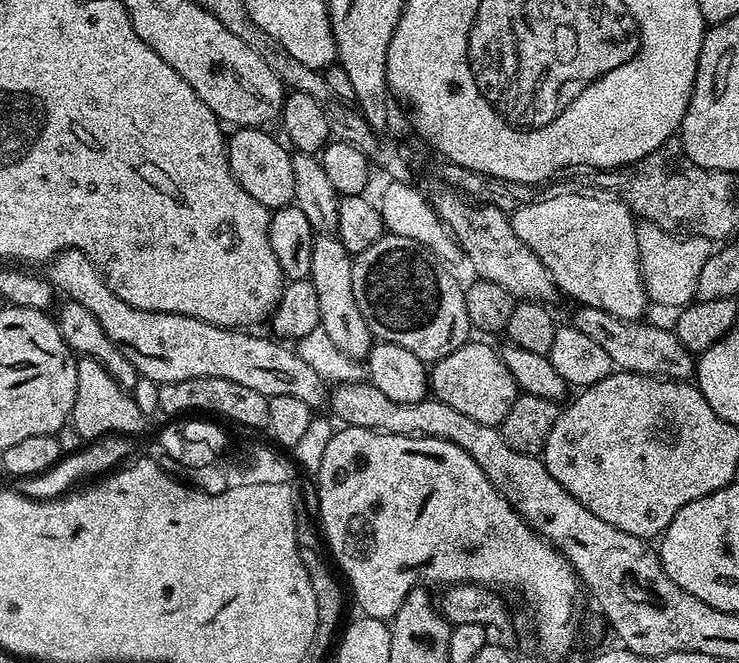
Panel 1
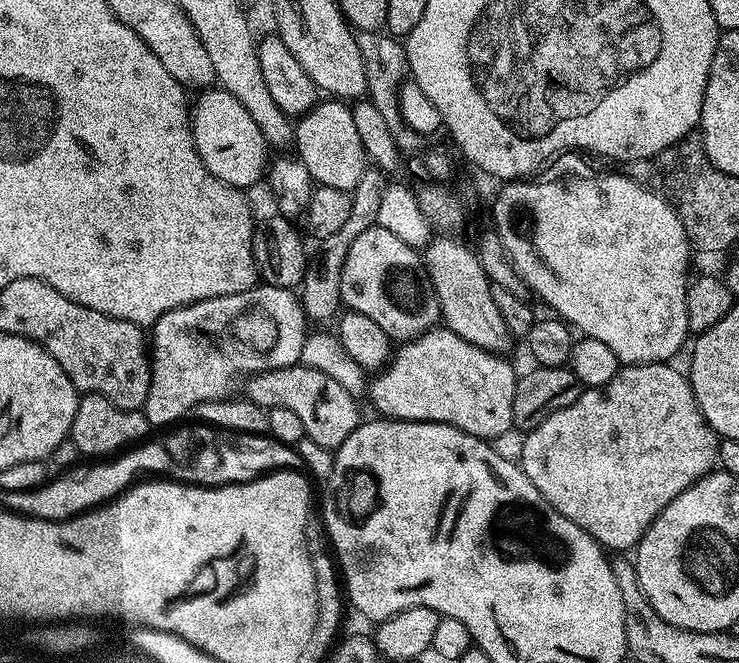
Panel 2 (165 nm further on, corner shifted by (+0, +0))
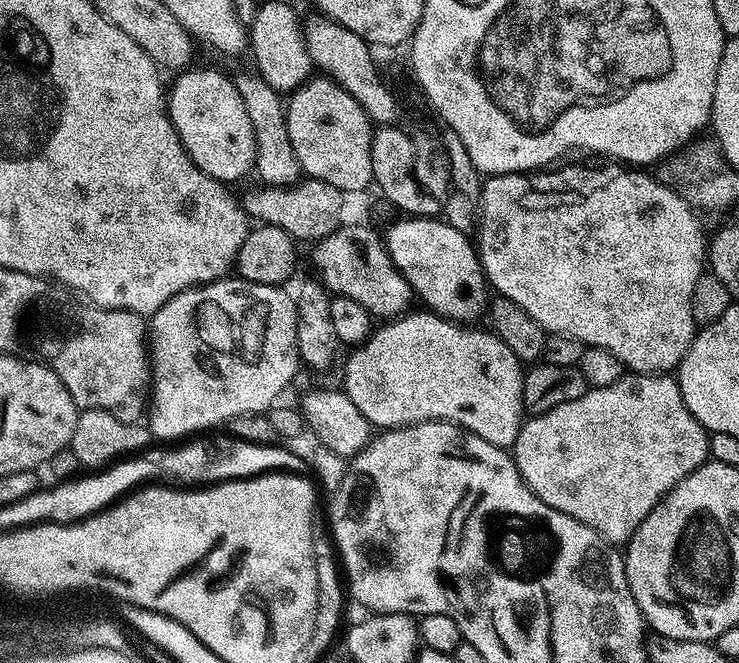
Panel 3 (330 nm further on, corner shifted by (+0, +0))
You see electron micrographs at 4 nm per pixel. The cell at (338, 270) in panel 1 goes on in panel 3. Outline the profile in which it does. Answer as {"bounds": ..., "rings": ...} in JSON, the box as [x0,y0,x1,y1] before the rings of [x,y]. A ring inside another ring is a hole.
{"bounds":[235,70,301,186],"rings":[[[255,70],[244,72],[235,77],[238,94],[242,94],[242,102],[246,105],[246,114],[250,114],[250,126],[254,126],[254,142],[256,143],[255,175],[260,175],[265,185],[283,186],[294,184],[301,179],[298,154],[294,154],[294,142],[290,142],[286,100],[281,93],[274,90],[260,77]]]}

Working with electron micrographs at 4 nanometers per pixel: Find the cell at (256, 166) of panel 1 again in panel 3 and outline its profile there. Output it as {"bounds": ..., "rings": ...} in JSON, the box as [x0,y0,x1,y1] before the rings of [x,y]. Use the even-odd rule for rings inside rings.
{"bounds":[166,67,256,182],"rings":[[[189,67],[181,71],[167,89],[166,103],[168,116],[172,119],[174,130],[190,158],[210,178],[221,182],[240,180],[247,172],[253,171],[256,163],[256,143],[254,142],[254,126],[250,126],[250,114],[246,114],[246,105],[242,102],[242,94],[238,94],[235,79],[216,68]]]}

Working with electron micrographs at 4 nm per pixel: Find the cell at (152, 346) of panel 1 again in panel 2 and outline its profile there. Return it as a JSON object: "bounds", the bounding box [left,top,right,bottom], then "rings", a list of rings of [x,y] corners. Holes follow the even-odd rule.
{"bounds":[247,363,362,450],"rings":[[[302,363],[289,368],[275,368],[249,375],[247,399],[253,400],[263,408],[286,406],[298,418],[302,418],[305,437],[318,448],[335,450],[350,438],[350,434],[362,423],[358,400],[352,397],[320,369],[305,367]]]}

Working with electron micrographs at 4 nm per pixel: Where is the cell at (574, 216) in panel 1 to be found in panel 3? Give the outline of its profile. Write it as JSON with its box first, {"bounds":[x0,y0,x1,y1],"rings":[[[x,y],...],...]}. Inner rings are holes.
{"bounds":[474,166,706,374],"rings":[[[612,166],[616,168],[560,168],[557,172],[548,172],[552,170],[536,170],[531,174],[522,172],[511,172],[505,176],[488,176],[483,181],[484,189],[480,195],[480,214],[478,217],[478,233],[480,237],[475,237],[474,247],[480,257],[480,265],[484,271],[484,278],[489,285],[499,295],[510,298],[510,302],[514,302],[518,306],[522,306],[522,310],[526,310],[526,314],[530,314],[530,318],[534,318],[534,322],[538,322],[544,327],[544,331],[549,334],[558,336],[569,336],[570,338],[578,338],[585,346],[589,348],[601,348],[602,350],[610,350],[610,354],[614,354],[614,358],[618,358],[623,362],[625,369],[631,370],[636,374],[668,374],[673,370],[679,369],[680,360],[686,354],[686,350],[690,346],[693,336],[698,331],[696,319],[692,317],[692,299],[694,298],[694,282],[698,282],[698,278],[706,268],[706,232],[700,229],[701,217],[693,212],[680,195],[674,190],[670,190],[666,185],[661,184],[655,175],[646,173],[644,170],[629,170],[624,166]]]}

